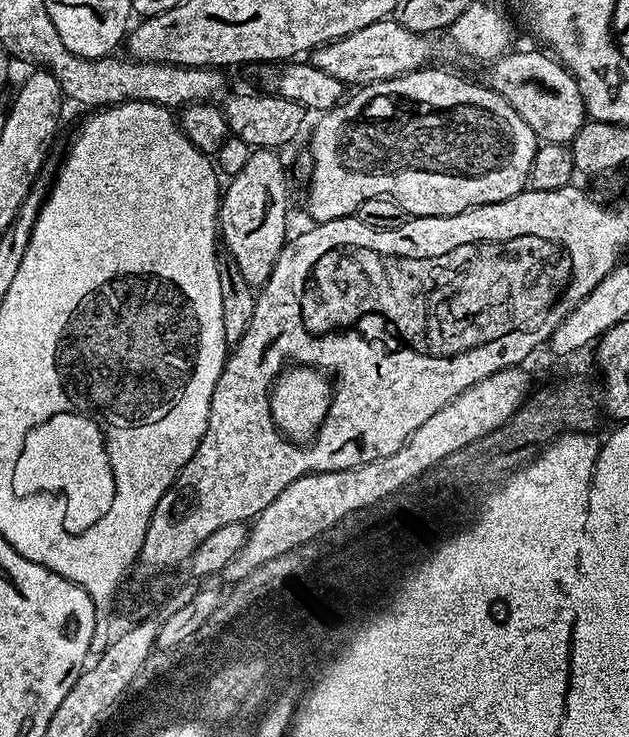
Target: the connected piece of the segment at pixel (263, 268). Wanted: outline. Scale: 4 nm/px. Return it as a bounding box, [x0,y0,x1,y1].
[218,148,288,289]

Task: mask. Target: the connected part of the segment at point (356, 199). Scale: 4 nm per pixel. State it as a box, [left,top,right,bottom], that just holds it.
[308,66,538,221]

